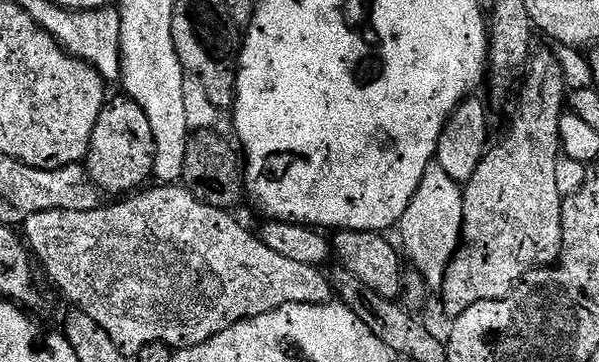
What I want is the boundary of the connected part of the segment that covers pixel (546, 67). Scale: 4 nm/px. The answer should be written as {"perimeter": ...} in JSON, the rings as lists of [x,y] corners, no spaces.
{"perimeter":[[[551,49],[540,50],[537,54],[535,51],[531,55],[519,90],[520,99],[516,102],[516,111],[512,114],[512,123],[504,139],[485,153],[478,172],[463,187],[462,245],[446,268],[444,283],[438,291],[438,298],[444,301],[444,310],[452,320],[462,316],[466,308],[474,308],[474,304],[482,304],[486,300],[502,300],[519,282],[523,282],[526,275],[534,270],[551,267],[560,260],[565,195],[558,188],[558,168],[562,157],[560,120],[566,113],[566,89],[562,67]]]}

